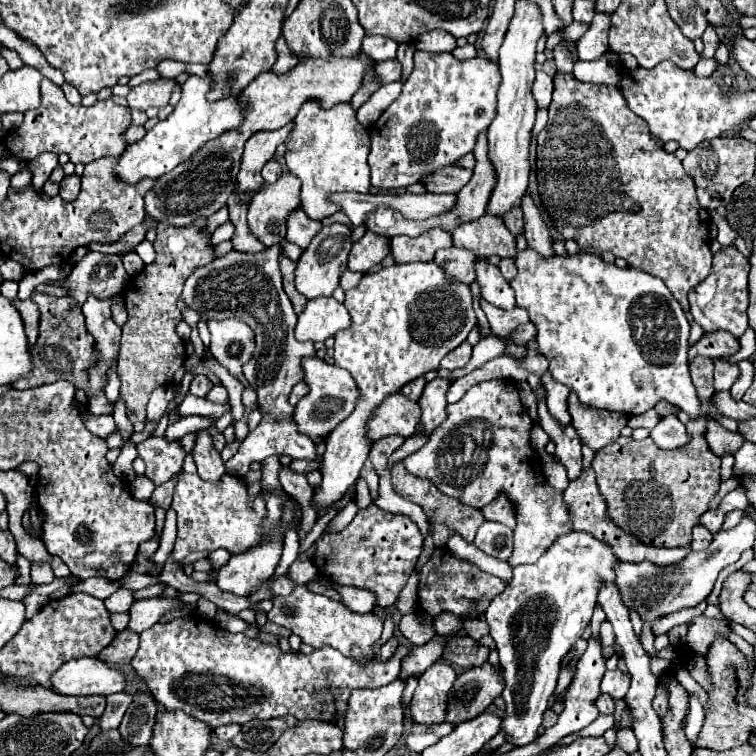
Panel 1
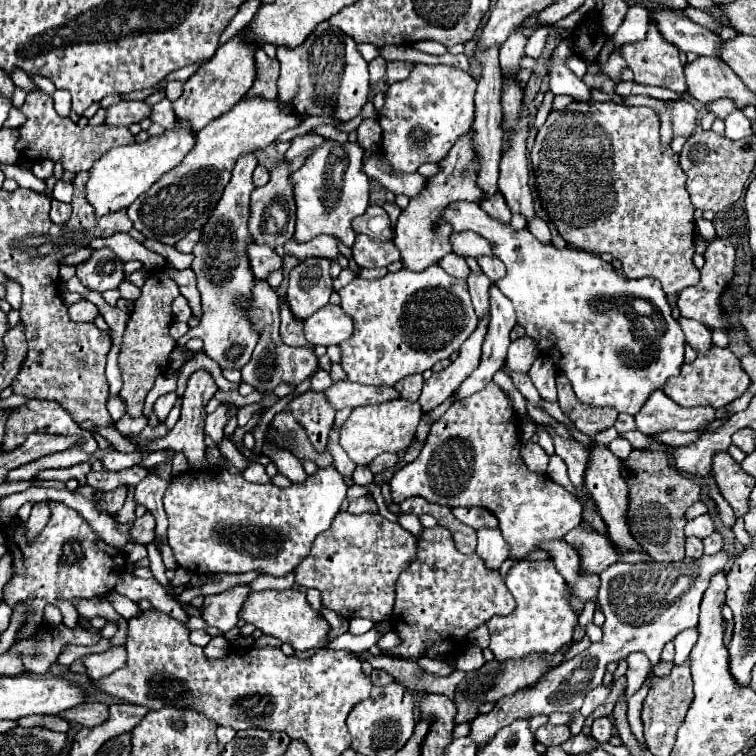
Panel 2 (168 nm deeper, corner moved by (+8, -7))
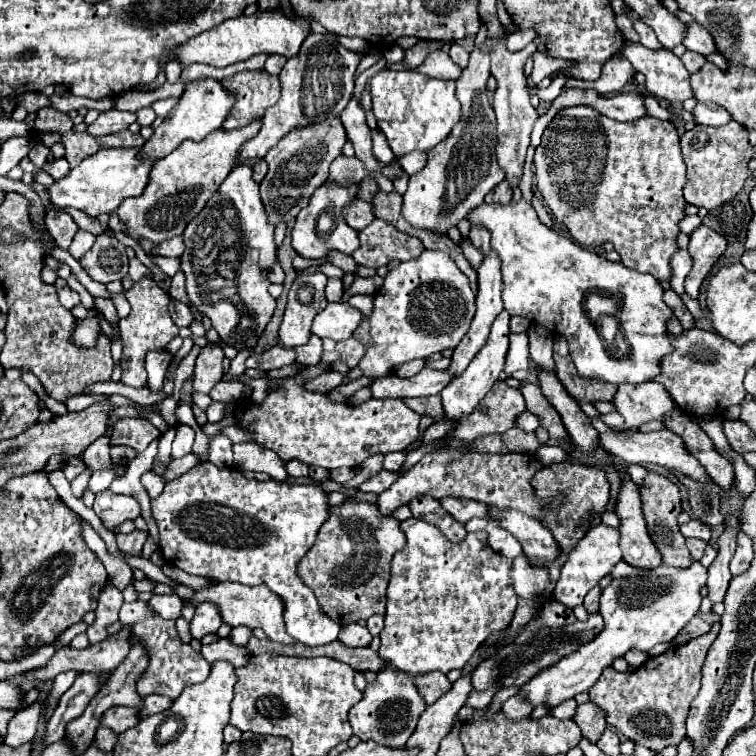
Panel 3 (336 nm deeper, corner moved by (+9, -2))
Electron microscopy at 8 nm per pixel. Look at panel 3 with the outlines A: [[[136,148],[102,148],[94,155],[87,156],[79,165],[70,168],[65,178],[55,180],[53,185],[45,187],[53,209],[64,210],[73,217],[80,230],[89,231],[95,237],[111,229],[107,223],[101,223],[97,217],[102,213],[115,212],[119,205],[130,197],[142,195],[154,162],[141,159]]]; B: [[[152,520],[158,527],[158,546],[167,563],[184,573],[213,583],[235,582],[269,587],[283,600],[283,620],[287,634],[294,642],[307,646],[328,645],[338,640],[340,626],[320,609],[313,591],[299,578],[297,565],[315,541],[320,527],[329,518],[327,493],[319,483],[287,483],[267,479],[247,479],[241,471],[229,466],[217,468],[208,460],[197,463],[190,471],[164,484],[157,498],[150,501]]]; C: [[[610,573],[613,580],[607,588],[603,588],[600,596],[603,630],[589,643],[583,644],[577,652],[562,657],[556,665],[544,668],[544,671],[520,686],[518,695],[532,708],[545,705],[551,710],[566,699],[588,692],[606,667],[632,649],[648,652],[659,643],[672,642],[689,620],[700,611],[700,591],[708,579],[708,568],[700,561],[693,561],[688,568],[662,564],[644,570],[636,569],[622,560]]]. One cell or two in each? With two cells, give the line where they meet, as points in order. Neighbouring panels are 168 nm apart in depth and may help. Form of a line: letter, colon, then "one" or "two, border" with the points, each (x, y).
A: two, border (63, 209), (67, 206), (73, 206), (96, 218)
B: one
C: one

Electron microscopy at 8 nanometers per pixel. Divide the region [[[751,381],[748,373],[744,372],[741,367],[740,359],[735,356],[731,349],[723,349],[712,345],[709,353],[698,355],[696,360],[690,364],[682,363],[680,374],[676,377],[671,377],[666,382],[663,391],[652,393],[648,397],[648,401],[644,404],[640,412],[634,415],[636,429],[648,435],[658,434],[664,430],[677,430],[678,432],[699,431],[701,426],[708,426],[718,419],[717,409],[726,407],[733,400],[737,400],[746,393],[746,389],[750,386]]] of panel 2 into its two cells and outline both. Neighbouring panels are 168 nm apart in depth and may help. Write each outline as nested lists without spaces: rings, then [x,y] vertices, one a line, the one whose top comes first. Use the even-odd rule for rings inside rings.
[[[712,345],[709,353],[698,355],[690,364],[682,363],[680,374],[671,377],[663,388],[666,396],[683,408],[695,408],[696,406],[712,406],[721,409],[737,400],[746,393],[751,381],[748,373],[741,367],[740,359],[731,349],[723,349]]]
[[[657,391],[648,397],[640,412],[634,415],[636,429],[648,435],[658,434],[664,430],[677,430],[678,432],[699,431],[701,426],[708,426],[718,419],[717,409],[712,406],[696,406],[695,408],[683,408],[676,405],[672,399],[666,396],[664,391]]]

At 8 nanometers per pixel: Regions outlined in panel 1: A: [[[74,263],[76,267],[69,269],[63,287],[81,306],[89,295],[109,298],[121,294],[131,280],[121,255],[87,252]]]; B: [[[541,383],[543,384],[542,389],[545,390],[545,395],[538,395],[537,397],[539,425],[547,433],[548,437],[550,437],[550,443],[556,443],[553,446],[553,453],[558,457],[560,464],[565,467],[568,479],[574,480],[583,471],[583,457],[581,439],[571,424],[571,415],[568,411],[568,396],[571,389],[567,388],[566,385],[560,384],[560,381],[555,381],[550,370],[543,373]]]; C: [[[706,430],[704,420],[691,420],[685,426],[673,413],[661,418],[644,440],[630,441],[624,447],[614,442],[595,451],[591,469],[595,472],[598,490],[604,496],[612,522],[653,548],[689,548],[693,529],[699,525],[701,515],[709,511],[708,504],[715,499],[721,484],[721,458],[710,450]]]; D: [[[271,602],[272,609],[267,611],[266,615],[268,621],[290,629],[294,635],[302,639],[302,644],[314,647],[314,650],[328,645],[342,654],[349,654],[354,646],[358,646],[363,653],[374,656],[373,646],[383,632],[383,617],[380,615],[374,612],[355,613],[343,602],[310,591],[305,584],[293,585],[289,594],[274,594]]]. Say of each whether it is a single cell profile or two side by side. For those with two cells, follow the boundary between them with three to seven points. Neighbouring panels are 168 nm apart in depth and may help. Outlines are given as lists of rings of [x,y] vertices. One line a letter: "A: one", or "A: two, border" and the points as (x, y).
A: one
B: two, border (545, 394), (548, 411), (560, 423), (570, 424)
C: two, border (687, 426), (686, 430), (690, 438), (685, 444), (675, 448), (660, 448), (649, 435)
D: one

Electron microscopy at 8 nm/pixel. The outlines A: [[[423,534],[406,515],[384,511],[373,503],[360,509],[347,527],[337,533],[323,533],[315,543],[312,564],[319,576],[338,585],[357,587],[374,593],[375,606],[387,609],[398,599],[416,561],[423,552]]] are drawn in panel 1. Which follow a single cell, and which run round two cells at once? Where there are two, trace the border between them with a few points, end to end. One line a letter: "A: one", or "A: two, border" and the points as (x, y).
A: one

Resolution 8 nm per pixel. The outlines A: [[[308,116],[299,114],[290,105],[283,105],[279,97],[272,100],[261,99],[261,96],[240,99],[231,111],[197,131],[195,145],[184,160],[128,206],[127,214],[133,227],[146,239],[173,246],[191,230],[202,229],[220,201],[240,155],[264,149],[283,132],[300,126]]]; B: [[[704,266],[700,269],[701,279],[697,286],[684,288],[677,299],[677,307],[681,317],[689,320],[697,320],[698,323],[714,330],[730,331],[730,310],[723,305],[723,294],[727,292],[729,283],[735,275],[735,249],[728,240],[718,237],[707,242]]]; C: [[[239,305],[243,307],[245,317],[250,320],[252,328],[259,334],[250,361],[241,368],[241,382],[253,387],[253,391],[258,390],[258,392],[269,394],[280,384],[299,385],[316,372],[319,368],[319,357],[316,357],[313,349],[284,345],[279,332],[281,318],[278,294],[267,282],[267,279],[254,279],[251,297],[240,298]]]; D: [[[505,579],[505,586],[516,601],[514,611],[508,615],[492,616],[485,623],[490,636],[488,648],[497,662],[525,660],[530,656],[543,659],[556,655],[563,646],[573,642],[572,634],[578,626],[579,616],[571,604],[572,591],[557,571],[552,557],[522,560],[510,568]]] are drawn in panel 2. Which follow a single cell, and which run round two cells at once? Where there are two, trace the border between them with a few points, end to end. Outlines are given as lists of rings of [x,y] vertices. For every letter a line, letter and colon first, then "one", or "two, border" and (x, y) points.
A: one
B: one
C: one
D: one

